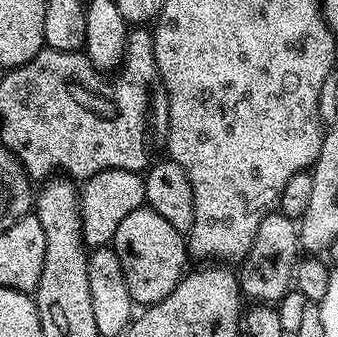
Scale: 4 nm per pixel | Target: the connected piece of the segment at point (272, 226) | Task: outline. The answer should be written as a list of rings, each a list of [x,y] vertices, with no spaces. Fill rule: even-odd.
[[[270,213],[262,217],[258,233],[254,233],[254,245],[250,245],[250,253],[246,253],[238,267],[241,292],[247,298],[249,295],[249,300],[252,301],[269,305],[279,304],[293,286],[292,270],[296,268],[301,251],[297,220],[279,213]]]

